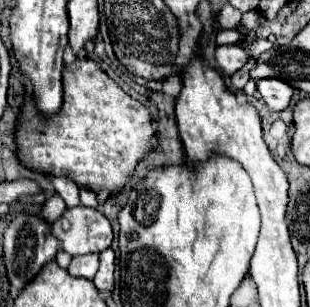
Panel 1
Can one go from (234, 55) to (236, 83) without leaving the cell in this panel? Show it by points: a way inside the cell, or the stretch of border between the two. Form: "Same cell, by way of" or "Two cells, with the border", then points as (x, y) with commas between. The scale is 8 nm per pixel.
Two cells, with the border (228, 78), (231, 75), (233, 75), (233, 73), (239, 71), (239, 69), (242, 69), (249, 62), (250, 58)

